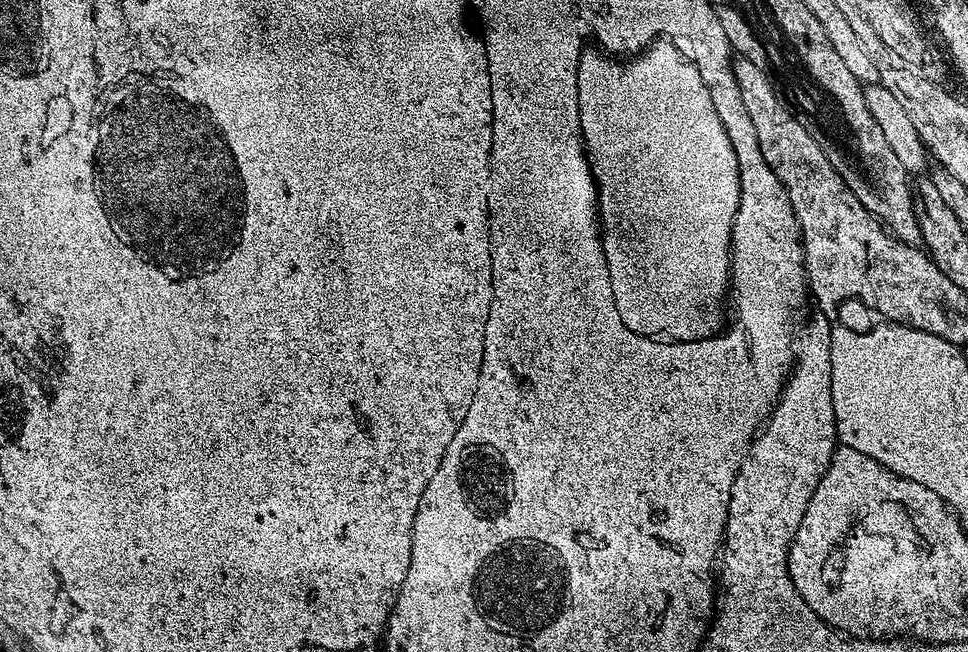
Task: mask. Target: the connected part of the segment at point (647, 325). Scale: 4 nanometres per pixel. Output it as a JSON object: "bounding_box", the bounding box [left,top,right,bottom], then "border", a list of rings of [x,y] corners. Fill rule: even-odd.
{"bounding_box":[574,38,740,342],"border":[[[660,38],[660,39],[657,39],[657,40],[656,40],[656,41],[655,41],[655,42],[653,42],[653,43],[651,43],[651,44],[649,44],[649,45],[648,45],[648,47],[647,47],[647,48],[645,48],[645,49],[644,49],[644,51],[642,51],[642,52],[638,52],[638,53],[635,53],[635,55],[633,55],[633,56],[632,56],[632,57],[631,57],[631,58],[628,58],[628,59],[625,59],[625,60],[623,60],[623,59],[620,59],[620,58],[613,58],[613,57],[612,57],[612,56],[611,56],[611,55],[608,55],[608,54],[605,54],[605,53],[604,53],[604,52],[603,52],[603,51],[600,51],[600,50],[595,50],[595,51],[596,51],[596,52],[584,52],[584,53],[582,53],[582,54],[581,54],[581,56],[580,56],[580,61],[578,61],[578,62],[577,62],[577,64],[574,64],[574,108],[575,108],[575,111],[576,111],[576,112],[577,112],[577,113],[578,113],[578,115],[579,115],[579,118],[580,118],[580,135],[581,135],[581,137],[582,137],[582,147],[583,147],[583,149],[584,149],[584,151],[585,151],[585,153],[586,153],[586,159],[587,159],[587,161],[588,161],[588,166],[589,166],[589,169],[590,169],[590,171],[591,171],[591,174],[592,174],[592,178],[593,178],[593,180],[595,180],[595,181],[596,181],[596,203],[597,203],[597,205],[598,205],[598,219],[599,219],[599,221],[600,221],[600,231],[601,231],[601,233],[600,233],[600,241],[601,241],[601,242],[602,242],[602,250],[603,250],[603,251],[604,251],[604,257],[605,257],[605,258],[606,258],[606,266],[607,266],[607,267],[608,267],[608,279],[607,279],[607,281],[606,281],[606,284],[607,284],[607,287],[608,287],[608,288],[609,288],[609,289],[610,289],[610,304],[611,304],[611,307],[612,307],[612,308],[613,308],[613,309],[614,309],[614,315],[615,315],[615,317],[616,317],[616,319],[617,319],[617,320],[619,320],[619,321],[620,321],[620,323],[622,323],[622,324],[624,324],[624,325],[626,325],[626,327],[627,327],[627,328],[628,328],[628,329],[629,329],[629,330],[631,330],[631,332],[632,332],[632,335],[633,335],[633,337],[636,337],[636,338],[640,338],[640,336],[652,336],[652,337],[648,337],[648,338],[663,338],[663,339],[664,339],[664,340],[665,340],[665,341],[668,341],[668,342],[699,342],[699,341],[702,341],[702,340],[706,340],[706,339],[709,339],[709,338],[711,338],[711,337],[713,337],[713,336],[715,336],[715,335],[717,335],[717,333],[719,333],[719,332],[720,332],[720,331],[721,331],[721,328],[722,328],[722,325],[720,325],[720,323],[722,323],[722,322],[723,322],[723,320],[724,320],[724,304],[725,304],[725,308],[726,308],[726,301],[727,301],[727,300],[728,300],[728,299],[729,299],[729,296],[730,296],[730,277],[731,277],[731,274],[732,274],[732,223],[733,223],[733,222],[734,222],[734,214],[735,214],[735,213],[736,213],[736,211],[737,211],[737,210],[738,210],[738,202],[739,202],[739,201],[740,201],[740,171],[739,171],[739,170],[738,170],[738,158],[737,158],[737,157],[736,157],[736,155],[735,155],[735,154],[734,154],[734,146],[733,146],[733,145],[732,145],[732,143],[731,143],[731,142],[730,142],[730,138],[729,138],[729,137],[728,137],[728,135],[727,135],[727,134],[726,134],[726,130],[725,130],[725,129],[724,129],[724,127],[723,127],[723,126],[722,126],[722,118],[718,118],[718,110],[714,110],[714,102],[713,102],[713,101],[712,101],[712,95],[711,95],[711,94],[710,94],[710,90],[709,90],[709,89],[708,89],[708,87],[707,87],[707,86],[706,86],[706,82],[702,82],[702,74],[701,74],[701,73],[700,73],[700,71],[699,71],[699,70],[697,70],[697,68],[696,68],[696,67],[695,67],[695,66],[693,66],[693,65],[692,65],[692,62],[691,62],[691,61],[690,61],[690,60],[687,60],[687,58],[685,58],[685,57],[684,57],[684,55],[683,55],[683,54],[682,54],[682,53],[681,53],[681,52],[680,52],[680,51],[679,51],[679,50],[678,50],[678,49],[676,49],[676,46],[675,46],[675,44],[673,44],[673,43],[671,43],[671,42],[669,42],[669,41],[668,41],[668,40],[667,40],[667,39],[664,39],[664,38]]]}

